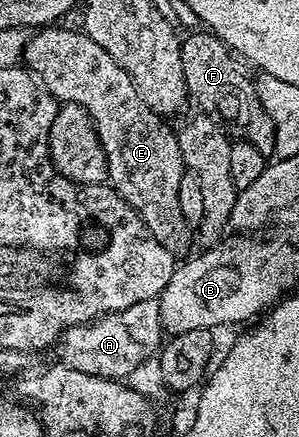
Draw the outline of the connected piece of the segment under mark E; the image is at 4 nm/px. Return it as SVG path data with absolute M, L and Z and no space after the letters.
M50 25L45 29L38 29L29 36L27 41L24 63L27 68L40 80L43 87L62 103L75 103L80 105L90 115L94 121L94 128L100 137L100 145L106 154L108 161L108 183L117 191L119 197L129 205L142 218L144 225L152 233L152 237L175 257L186 257L191 254L190 243L192 247L192 224L184 221L184 213L180 213L180 177L184 170L182 161L182 150L178 144L177 134L172 130L165 118L156 114L136 93L136 85L88 37L86 32L81 29L69 31L62 25Z

